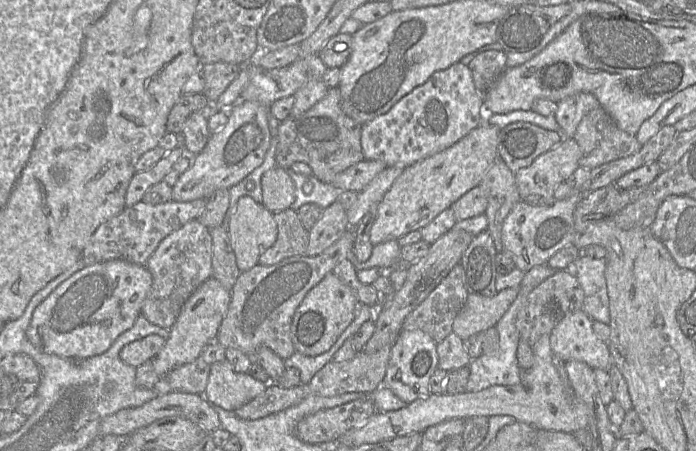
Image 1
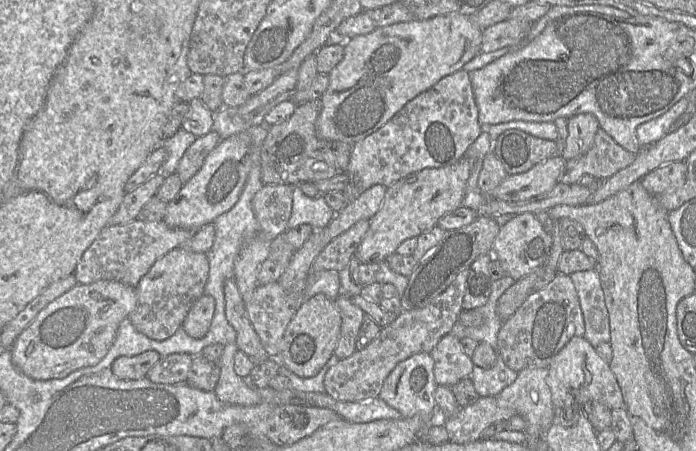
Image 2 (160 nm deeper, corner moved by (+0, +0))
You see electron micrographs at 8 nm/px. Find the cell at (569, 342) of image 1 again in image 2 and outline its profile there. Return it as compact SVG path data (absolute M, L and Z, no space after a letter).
M584 336L573 337L555 356L549 367L547 384L551 389L554 409L552 424L559 423L561 406L567 394L571 394L580 405L601 402L611 410L625 407L620 386L609 363L599 356Z

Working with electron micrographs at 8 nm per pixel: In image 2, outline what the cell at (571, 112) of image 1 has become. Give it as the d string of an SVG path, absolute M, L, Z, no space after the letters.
M590 113L569 118L567 125L568 137L562 156L569 161L588 152L600 127L597 118Z

